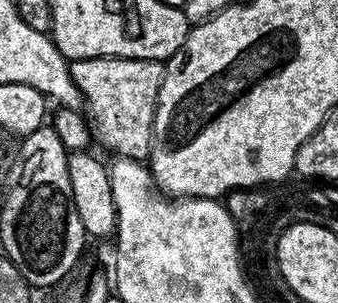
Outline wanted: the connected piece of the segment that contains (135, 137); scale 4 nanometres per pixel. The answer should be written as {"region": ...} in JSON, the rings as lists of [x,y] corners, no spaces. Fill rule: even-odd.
{"region":[[[73,59],[69,62],[68,72],[80,90],[82,107],[90,120],[91,130],[97,140],[100,138],[102,146],[113,151],[113,156],[143,160],[149,154],[156,98],[162,85],[164,68],[165,64],[155,59]]]}

